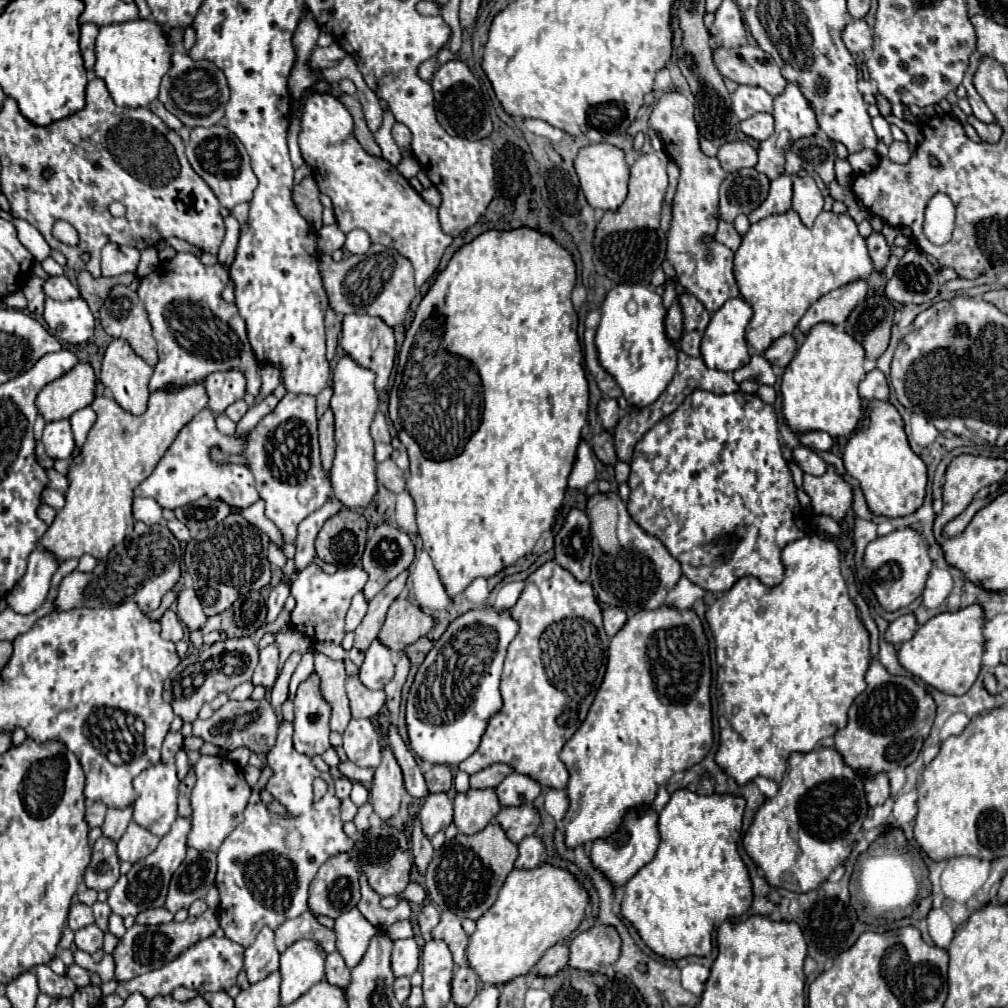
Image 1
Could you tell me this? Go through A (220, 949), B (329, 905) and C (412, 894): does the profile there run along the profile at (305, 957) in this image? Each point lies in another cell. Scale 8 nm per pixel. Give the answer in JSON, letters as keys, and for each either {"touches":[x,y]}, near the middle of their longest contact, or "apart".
{"A":"apart","B":"apart","C":"apart"}

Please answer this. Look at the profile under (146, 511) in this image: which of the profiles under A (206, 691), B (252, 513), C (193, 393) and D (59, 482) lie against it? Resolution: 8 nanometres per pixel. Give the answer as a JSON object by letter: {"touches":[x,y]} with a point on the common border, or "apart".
{"A":"apart","B":"apart","C":{"touches":[131,510]},"D":"apart"}

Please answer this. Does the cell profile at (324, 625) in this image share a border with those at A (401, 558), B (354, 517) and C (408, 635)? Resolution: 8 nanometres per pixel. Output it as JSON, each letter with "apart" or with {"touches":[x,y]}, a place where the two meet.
{"A":{"touches":[367,576]},"B":{"touches":[349,565]},"C":"apart"}

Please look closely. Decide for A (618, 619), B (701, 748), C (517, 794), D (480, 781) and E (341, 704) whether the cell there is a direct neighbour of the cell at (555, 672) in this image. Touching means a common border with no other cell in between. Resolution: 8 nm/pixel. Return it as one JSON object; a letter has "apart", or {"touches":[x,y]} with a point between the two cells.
{"A":{"touches":[605,631]},"B":{"touches":[584,718]},"C":{"touches":[529,777]},"D":{"touches":[491,765]},"E":"apart"}

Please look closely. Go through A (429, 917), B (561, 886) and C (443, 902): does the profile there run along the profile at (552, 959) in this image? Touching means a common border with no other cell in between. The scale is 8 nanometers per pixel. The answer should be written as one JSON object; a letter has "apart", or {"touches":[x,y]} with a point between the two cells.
{"A":"apart","B":{"touches":[546,950]},"C":"apart"}

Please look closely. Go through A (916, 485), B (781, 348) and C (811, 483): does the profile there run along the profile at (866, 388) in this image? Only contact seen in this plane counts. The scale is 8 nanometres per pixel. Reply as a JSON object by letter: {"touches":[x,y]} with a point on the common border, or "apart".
{"A":{"touches":[878,399]},"B":"apart","C":"apart"}

